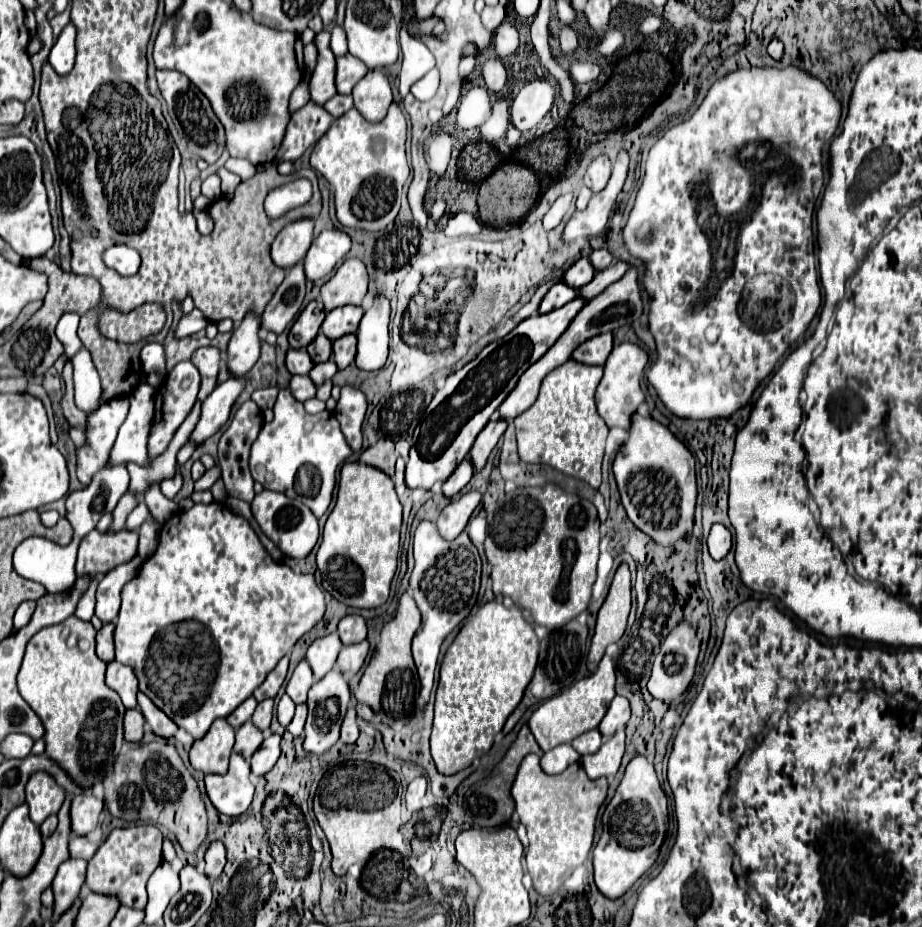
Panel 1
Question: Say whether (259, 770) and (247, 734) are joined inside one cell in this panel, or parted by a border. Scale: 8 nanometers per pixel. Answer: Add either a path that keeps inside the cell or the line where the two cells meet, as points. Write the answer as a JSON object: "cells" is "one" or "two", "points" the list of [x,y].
{"cells":"two","points":[[250,763],[253,754],[257,751],[257,748],[259,748],[259,746],[261,746],[261,744],[263,743],[265,734]]}

